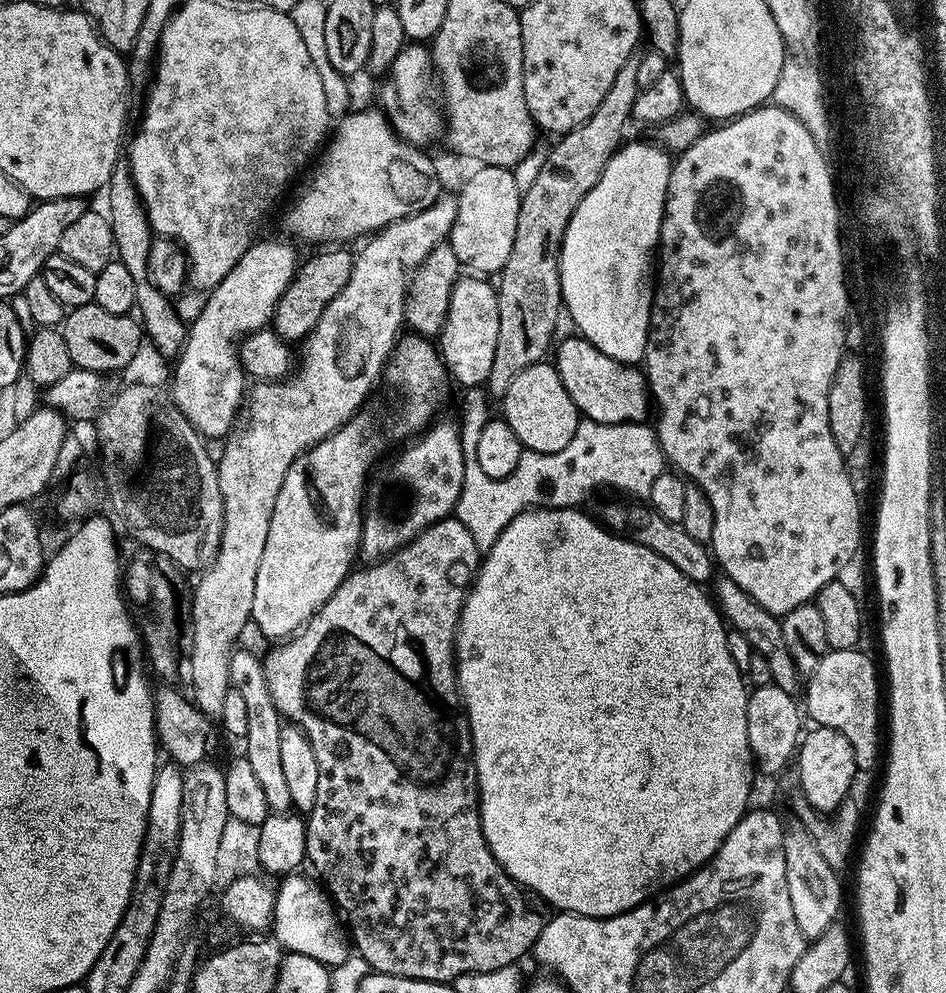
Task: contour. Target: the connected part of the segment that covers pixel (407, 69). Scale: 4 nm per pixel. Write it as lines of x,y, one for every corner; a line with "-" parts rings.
416,42
401,47
392,57
390,71
392,77
380,88
380,100
384,103
382,111
388,117
388,123
401,140
428,146
424,144
430,143
435,136
437,139
442,132
442,112
437,101
436,104
432,101
432,84
428,81
428,75
431,77
434,72
429,49

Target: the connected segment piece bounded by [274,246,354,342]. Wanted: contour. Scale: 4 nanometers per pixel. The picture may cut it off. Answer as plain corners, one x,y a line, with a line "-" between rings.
336,246
333,252
324,252
328,250
320,250
313,260
308,260
299,265
298,271
292,277
292,284
282,294
280,304
276,307
274,317
274,330
281,338
289,342
303,341
308,335
308,331
312,329
318,322
318,318
322,318
322,310
326,310
326,306
336,295
342,290
342,286
346,286
346,282
352,273
353,253
347,252
347,247

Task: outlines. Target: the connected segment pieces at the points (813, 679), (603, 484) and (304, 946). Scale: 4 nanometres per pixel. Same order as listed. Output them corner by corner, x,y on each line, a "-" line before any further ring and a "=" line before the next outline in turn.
834,648
828,651
824,656
820,657
820,661
818,662
818,666
816,669
810,673
807,677
808,680
808,708
806,704
806,712
813,716
816,719
815,723
822,728
833,728
834,730
838,730
842,733
842,735
846,738
846,742
850,742
850,746
854,750
854,758
856,759
857,769
861,773
868,772
872,767
876,764
876,759
881,759
882,756
882,732
880,736
880,724
882,728
882,684
876,681
876,668
872,665
872,660
867,656
866,653
860,652
861,650
857,650
856,648
=
587,418
581,419
574,438
562,450
554,454
542,455
540,452
523,453
526,460
536,460
536,469
541,472
544,483
544,505
546,508
576,508
595,488
617,488
620,492
629,492
632,496
646,498
650,494
650,486
654,486
654,478
665,471
666,461
660,450
660,441
651,427
644,422
626,424
599,424
=
288,874
280,884
280,893
274,896
274,940
281,949
306,954
329,966
344,964
350,952
350,940
345,925
331,896
319,883
311,884
301,874

